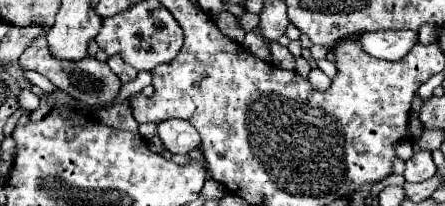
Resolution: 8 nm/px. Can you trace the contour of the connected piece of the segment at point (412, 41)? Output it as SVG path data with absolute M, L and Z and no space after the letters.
M411 30L371 32L371 34L361 34L357 42L373 58L401 60L407 54L407 50L411 50L417 44L417 32Z

